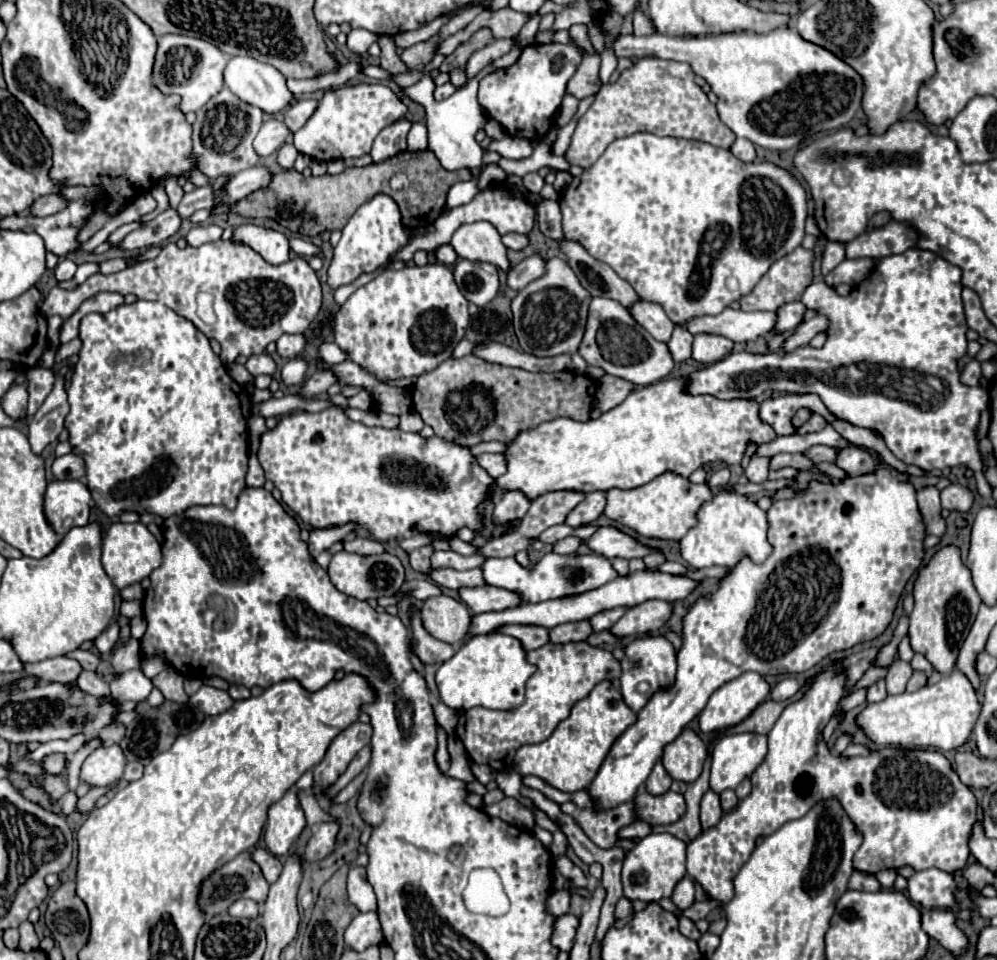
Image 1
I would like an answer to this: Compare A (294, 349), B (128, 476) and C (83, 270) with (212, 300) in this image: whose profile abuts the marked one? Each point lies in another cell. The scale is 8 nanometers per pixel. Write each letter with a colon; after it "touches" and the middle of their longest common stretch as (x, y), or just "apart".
A: touches (288, 333)
B: touches (192, 322)
C: touches (79, 284)

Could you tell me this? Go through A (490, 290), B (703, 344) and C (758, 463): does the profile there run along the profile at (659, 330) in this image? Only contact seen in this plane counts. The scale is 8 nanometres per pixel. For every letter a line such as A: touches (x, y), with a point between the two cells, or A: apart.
A: apart
B: apart
C: apart

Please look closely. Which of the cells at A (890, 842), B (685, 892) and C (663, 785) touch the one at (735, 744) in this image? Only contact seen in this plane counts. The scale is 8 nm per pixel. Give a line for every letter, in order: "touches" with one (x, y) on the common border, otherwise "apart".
A: touches (763, 760)
B: apart
C: apart

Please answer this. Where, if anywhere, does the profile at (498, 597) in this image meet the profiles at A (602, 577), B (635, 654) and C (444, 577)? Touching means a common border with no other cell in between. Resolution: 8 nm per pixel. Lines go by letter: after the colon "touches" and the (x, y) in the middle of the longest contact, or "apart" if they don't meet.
A: touches (506, 590)
B: apart
C: touches (471, 586)

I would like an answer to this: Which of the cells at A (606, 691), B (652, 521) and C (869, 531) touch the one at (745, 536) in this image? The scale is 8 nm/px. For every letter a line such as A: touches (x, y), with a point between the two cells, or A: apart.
A: apart
B: touches (695, 516)
C: touches (768, 542)

